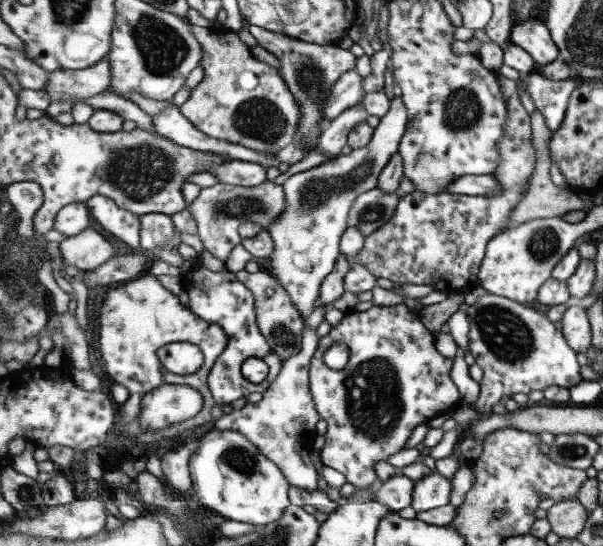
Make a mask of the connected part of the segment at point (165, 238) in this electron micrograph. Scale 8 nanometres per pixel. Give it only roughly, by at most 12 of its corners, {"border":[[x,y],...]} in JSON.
{"border":[[142,215],[140,250],[161,250],[176,236],[171,215]]}

